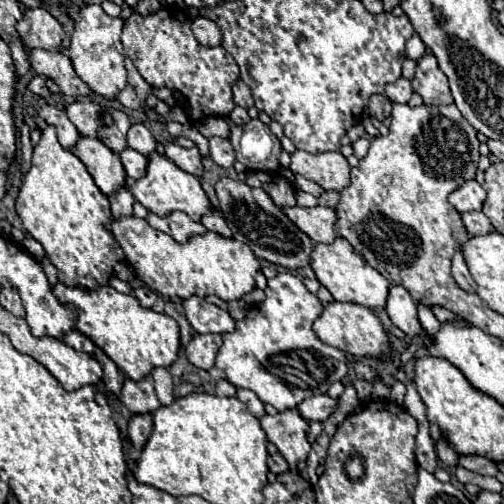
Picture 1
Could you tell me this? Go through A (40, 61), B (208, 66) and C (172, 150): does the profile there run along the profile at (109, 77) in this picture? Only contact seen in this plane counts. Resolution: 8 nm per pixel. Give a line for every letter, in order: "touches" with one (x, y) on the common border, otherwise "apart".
A: touches (76, 72)
B: touches (120, 39)
C: apart

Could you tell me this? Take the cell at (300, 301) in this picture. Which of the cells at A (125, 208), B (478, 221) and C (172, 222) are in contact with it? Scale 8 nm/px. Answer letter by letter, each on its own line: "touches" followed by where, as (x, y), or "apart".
A: apart
B: apart
C: apart

